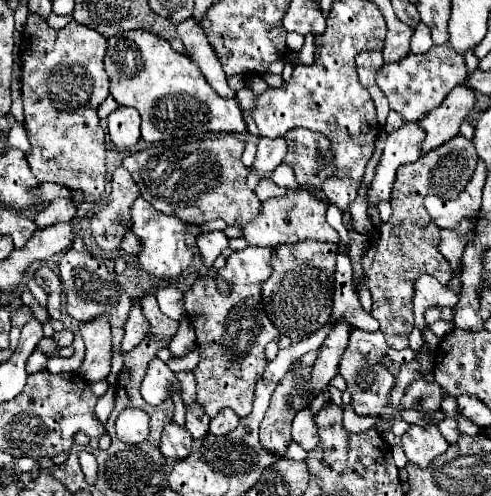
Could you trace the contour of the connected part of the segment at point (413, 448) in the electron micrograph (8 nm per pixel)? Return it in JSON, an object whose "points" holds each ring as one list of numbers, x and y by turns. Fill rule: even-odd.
{"points":[[410,424,410,428,402,436,402,448,410,462,420,464,420,468,426,468,426,464,430,464,432,458,446,452,448,442,440,434,436,424]]}

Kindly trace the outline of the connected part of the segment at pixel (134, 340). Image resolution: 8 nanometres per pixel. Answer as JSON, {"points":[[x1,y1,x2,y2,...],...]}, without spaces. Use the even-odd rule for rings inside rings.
{"points":[[138,304,132,306,130,316,124,324,124,340,122,340,122,354,130,352,130,348,134,348,136,344,140,344,142,336,146,336,146,318,142,316]]}

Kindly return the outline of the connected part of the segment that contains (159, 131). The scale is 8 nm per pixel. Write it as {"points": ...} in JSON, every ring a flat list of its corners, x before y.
{"points":[[146,30,118,32,108,38,104,66,110,78,112,98,140,112,140,136,144,142,188,138,196,132,246,132,238,102,214,96,198,66,188,56,172,50,170,42,158,34]]}

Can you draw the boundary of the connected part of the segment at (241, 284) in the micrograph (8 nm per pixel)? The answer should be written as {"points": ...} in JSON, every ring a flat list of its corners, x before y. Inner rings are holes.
{"points":[[248,246,232,252,226,258,226,266,218,270,218,276,234,284,230,296,222,296,212,278,198,278,184,294,186,314,196,330,202,358,194,370,198,382,198,404,210,418,214,418,222,408,232,408,240,418,250,414,254,386,268,364,264,348,280,336,260,304,260,282,264,282,272,272,270,258,272,248]]}

